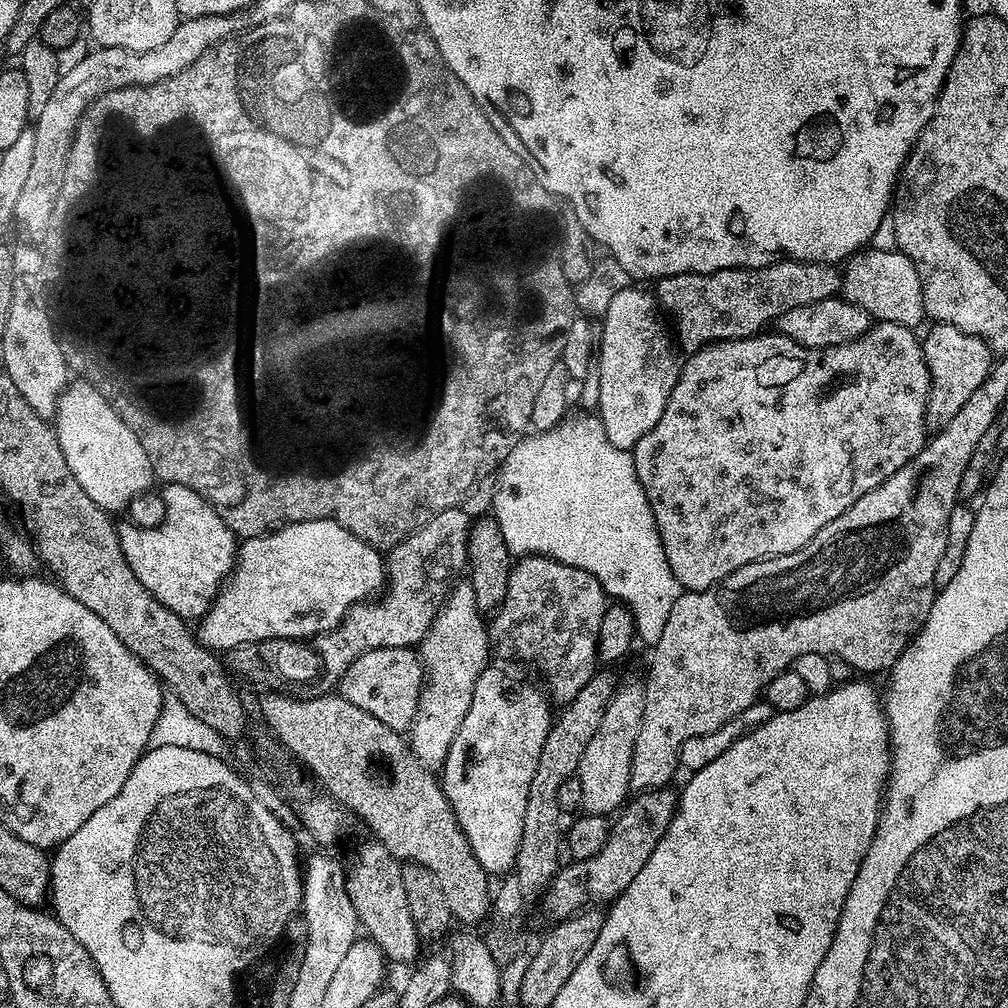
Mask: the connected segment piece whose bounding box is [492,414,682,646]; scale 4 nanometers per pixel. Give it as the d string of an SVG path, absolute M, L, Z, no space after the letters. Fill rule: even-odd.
M579 414L573 418L565 418L560 424L539 434L528 434L512 447L508 457L504 459L498 471L495 473L496 489L492 492L492 510L496 524L502 530L502 538L506 538L506 546L513 557L523 558L526 556L548 556L552 560L572 566L578 570L584 570L590 574L599 584L604 587L605 593L613 601L625 605L631 612L636 623L636 636L647 646L655 646L658 638L662 638L662 629L666 627L666 618L670 618L670 609L681 594L681 587L674 578L674 570L670 570L670 562L664 553L662 538L656 529L654 514L646 502L646 494L638 482L638 474L634 470L631 451L624 451L614 447L604 436L603 426L599 419L588 414Z

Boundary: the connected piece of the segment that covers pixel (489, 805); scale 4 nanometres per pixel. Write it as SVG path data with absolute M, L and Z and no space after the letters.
M489 666L478 678L474 686L474 698L470 698L470 710L466 710L466 718L462 718L462 726L458 726L458 734L454 734L454 742L449 746L448 753L442 765L442 787L446 798L450 802L452 812L456 815L458 826L468 839L470 850L474 854L477 864L488 873L489 877L496 878L503 872L511 873L516 866L516 855L518 846L522 842L522 818L526 818L526 794L530 794L530 778L534 778L534 770L538 770L538 754L542 754L542 742L546 742L546 734L552 728L554 719L553 709L550 707L549 697L545 689L539 683L527 680L520 672L515 672L515 667L500 666L504 668L495 668Z

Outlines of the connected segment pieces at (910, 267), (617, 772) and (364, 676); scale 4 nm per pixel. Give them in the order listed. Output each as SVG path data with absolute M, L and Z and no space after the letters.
M871 246L848 257L842 268L840 292L843 299L854 306L866 310L873 321L894 322L898 326L919 329L920 323L925 323L922 288L918 272L906 254L900 251L883 252Z
M639 679L629 684L621 683L610 698L606 714L602 714L602 726L598 726L594 738L590 738L590 746L586 746L586 754L582 754L578 769L582 786L581 805L585 813L594 816L604 816L612 811L615 813L629 799L630 762L634 742L638 738L643 705L644 686Z
M412 648L370 650L340 675L338 692L346 698L346 702L354 702L358 710L374 714L378 722L386 722L386 726L404 734L411 728L412 720L416 716L425 675L419 655Z

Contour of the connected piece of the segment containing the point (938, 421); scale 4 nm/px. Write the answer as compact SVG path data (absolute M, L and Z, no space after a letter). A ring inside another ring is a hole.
M933 323L931 327L922 336L924 361L932 377L924 423L929 429L939 430L946 426L946 422L950 422L950 418L954 418L954 414L958 414L958 410L962 410L966 398L970 398L970 394L982 386L988 371L992 369L994 354L989 350L988 343L974 334L966 334L949 324Z

